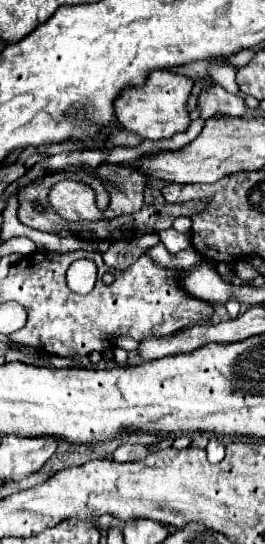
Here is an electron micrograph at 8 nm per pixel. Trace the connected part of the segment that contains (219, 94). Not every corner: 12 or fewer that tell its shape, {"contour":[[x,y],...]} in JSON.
{"contour":[[220,85],[200,93],[204,119],[216,113],[244,115],[244,99]]}

